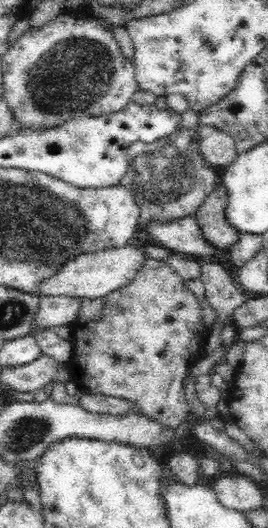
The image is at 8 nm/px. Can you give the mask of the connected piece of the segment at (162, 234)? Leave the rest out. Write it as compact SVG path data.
M195 216L169 221L152 220L143 226L160 247L169 249L176 255L186 254L199 258L224 252L214 249L205 240Z

